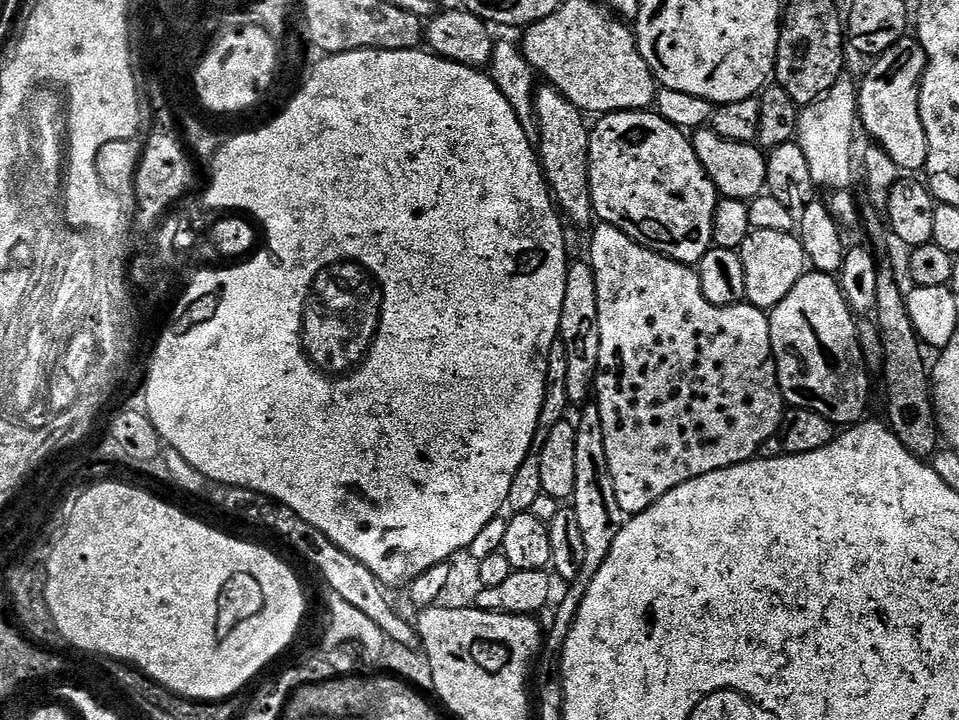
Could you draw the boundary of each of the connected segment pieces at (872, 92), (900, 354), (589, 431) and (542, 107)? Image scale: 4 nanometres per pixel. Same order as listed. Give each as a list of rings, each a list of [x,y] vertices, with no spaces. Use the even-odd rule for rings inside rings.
[[[905,34],[890,50],[875,57],[873,64],[867,69],[868,77],[858,84],[859,123],[863,131],[864,128],[868,131],[871,143],[885,151],[901,170],[908,174],[919,173],[928,160],[926,126],[922,126],[920,113],[920,83],[928,65],[926,50],[915,35]]]
[[[881,263],[877,269],[878,298],[875,319],[878,318],[880,344],[884,354],[884,378],[888,416],[886,420],[900,442],[916,457],[928,460],[940,443],[938,414],[932,399],[931,377],[924,362],[922,342],[910,322],[905,293],[901,292],[895,272]]]
[[[594,402],[587,403],[580,411],[580,418],[576,420],[575,446],[576,476],[574,478],[574,494],[570,506],[577,512],[579,529],[582,530],[583,541],[587,545],[593,543],[592,531],[604,524],[603,516],[608,519],[613,533],[620,532],[626,514],[622,506],[618,506],[618,498],[614,494],[614,482],[610,478],[610,466],[606,462],[605,435],[602,431],[601,412]]]
[[[544,84],[537,87],[535,96],[536,127],[540,132],[538,136],[538,155],[541,160],[541,168],[544,171],[545,179],[549,184],[549,191],[557,207],[578,226],[589,227],[594,220],[595,212],[593,210],[592,199],[590,198],[589,188],[589,138],[591,131],[589,125],[585,124],[585,115],[574,107],[570,101],[561,95],[554,87]]]

